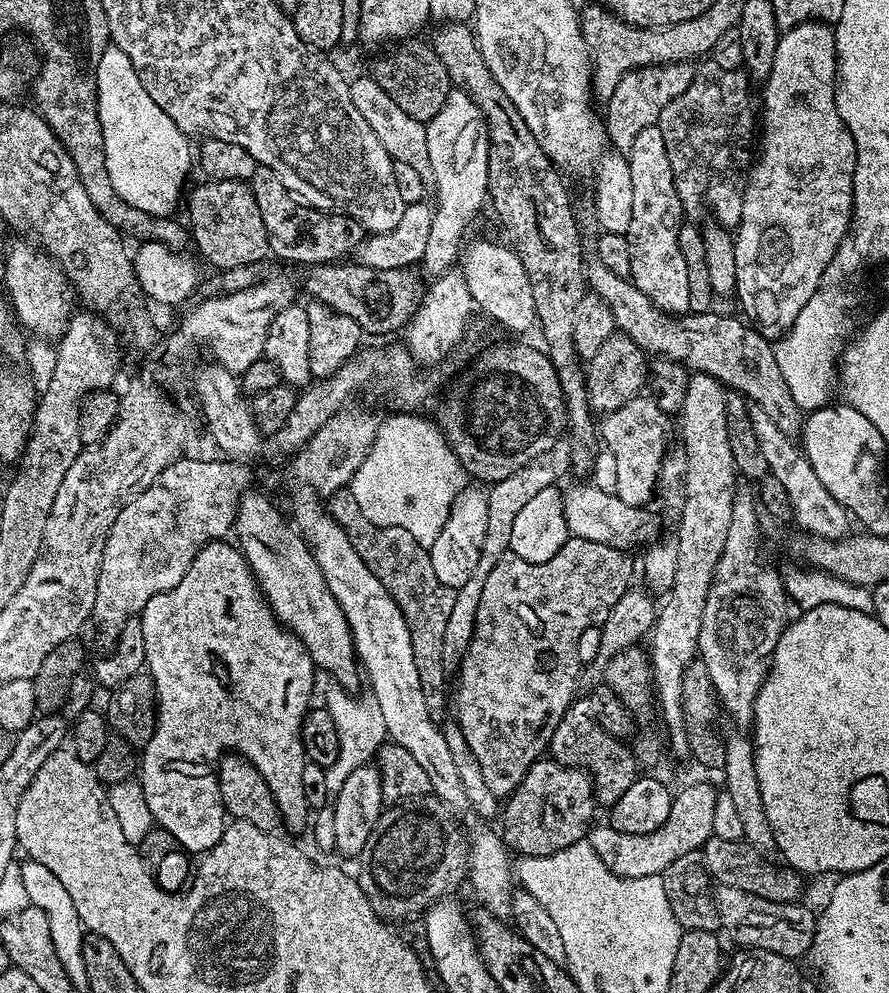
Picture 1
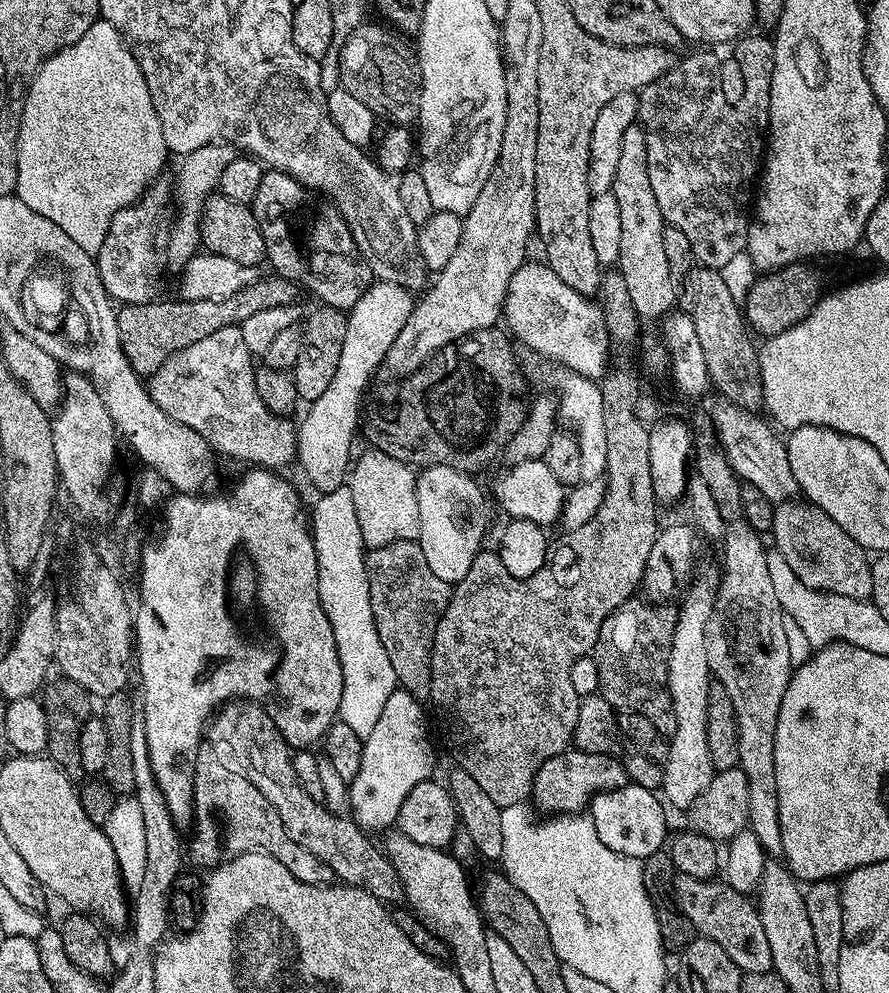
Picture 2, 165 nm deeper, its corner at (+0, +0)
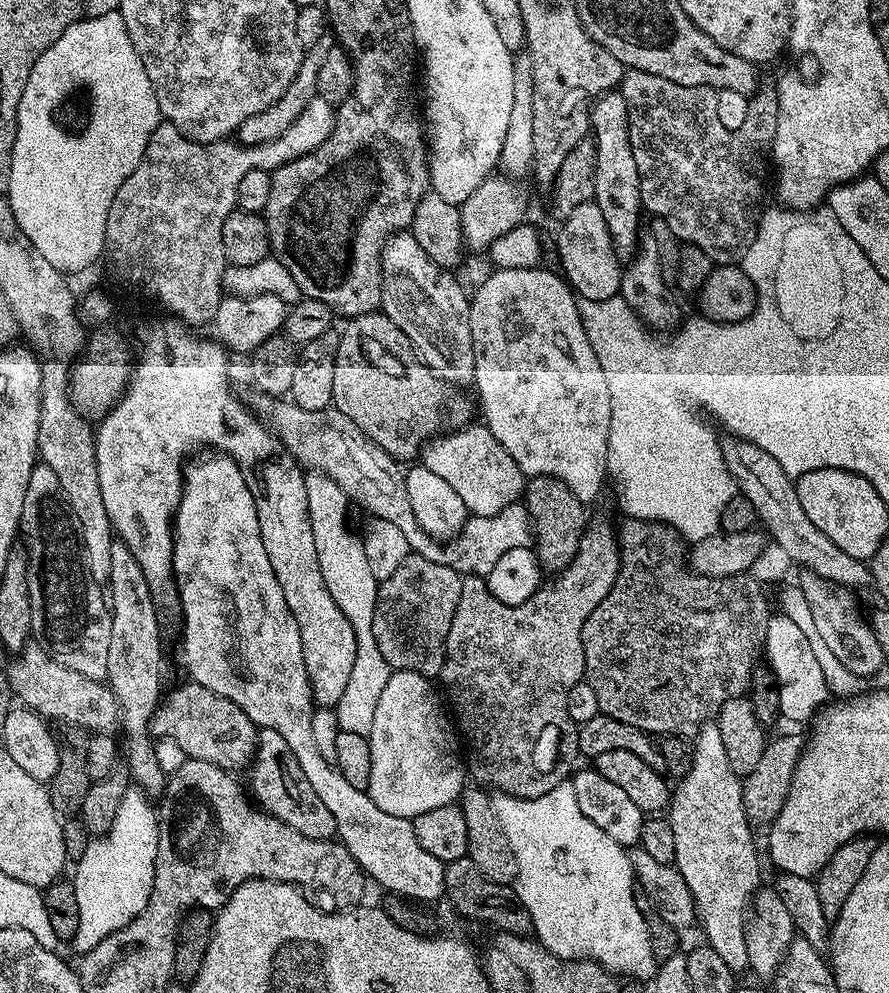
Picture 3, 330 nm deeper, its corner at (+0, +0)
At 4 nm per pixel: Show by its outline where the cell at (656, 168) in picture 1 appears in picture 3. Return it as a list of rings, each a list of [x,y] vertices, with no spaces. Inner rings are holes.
[[[619,90],[605,92],[592,103],[590,136],[596,141],[594,199],[598,210],[602,210],[602,218],[606,218],[606,227],[610,229],[610,238],[616,247],[616,255],[628,258],[635,253],[640,243],[642,205],[638,166],[634,162],[634,150],[630,150],[630,126],[628,125],[626,98],[622,98]]]

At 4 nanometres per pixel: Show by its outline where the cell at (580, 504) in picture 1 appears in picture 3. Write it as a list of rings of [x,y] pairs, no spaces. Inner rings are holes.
[[[480,422],[428,441],[422,453],[422,467],[444,479],[458,493],[458,498],[466,502],[473,516],[498,514],[498,510],[506,510],[506,506],[517,503],[524,494],[524,471],[506,450],[502,450],[498,438]]]

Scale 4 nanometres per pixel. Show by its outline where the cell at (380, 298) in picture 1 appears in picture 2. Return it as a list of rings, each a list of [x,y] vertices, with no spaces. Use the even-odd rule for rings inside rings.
[[[269,274],[268,277],[258,278],[250,286],[238,290],[238,294],[230,294],[230,298],[221,300],[186,300],[175,298],[176,300],[160,300],[149,302],[147,304],[125,304],[116,313],[118,330],[122,338],[122,350],[130,362],[130,366],[141,378],[152,376],[178,350],[184,350],[186,346],[206,338],[210,334],[215,334],[217,330],[222,330],[226,326],[239,326],[250,318],[250,314],[258,314],[258,310],[270,310],[273,306],[286,306],[295,304],[301,298],[302,289],[295,280],[288,280],[284,276]]]

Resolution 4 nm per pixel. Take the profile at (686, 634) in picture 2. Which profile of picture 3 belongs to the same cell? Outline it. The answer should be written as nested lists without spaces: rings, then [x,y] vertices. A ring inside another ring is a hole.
[[[709,722],[700,727],[700,732],[695,736],[692,744],[692,761],[690,762],[690,770],[685,776],[679,777],[677,786],[670,796],[670,807],[666,812],[666,819],[672,825],[674,830],[674,854],[676,855],[676,863],[674,867],[680,871],[682,878],[686,878],[686,886],[690,890],[692,900],[696,904],[696,920],[700,928],[704,931],[707,947],[714,950],[714,954],[722,957],[722,962],[726,962],[726,966],[730,966],[730,970],[737,974],[743,973],[748,968],[748,954],[746,948],[746,930],[748,929],[748,917],[750,909],[754,904],[754,897],[761,887],[760,881],[760,856],[756,853],[756,840],[752,837],[753,825],[748,819],[748,815],[744,810],[744,786],[742,778],[738,774],[734,774],[734,770],[730,766],[730,758],[726,754],[726,745],[722,742],[722,730],[718,730],[715,722]]]

